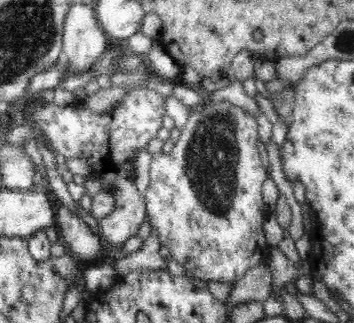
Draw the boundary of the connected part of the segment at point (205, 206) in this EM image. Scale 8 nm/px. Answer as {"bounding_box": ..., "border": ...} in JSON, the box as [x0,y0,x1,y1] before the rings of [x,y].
{"bounding_box":[144,99,271,284],"border":[[[204,99],[198,107],[199,110],[190,114],[187,125],[181,130],[179,139],[172,146],[170,153],[157,154],[151,161],[148,170],[150,182],[144,195],[146,217],[149,217],[151,230],[157,230],[157,237],[161,239],[161,245],[169,248],[171,258],[185,267],[186,274],[189,277],[195,277],[205,282],[211,280],[213,283],[224,282],[231,284],[243,278],[247,270],[256,267],[261,259],[269,255],[271,245],[266,241],[265,233],[262,230],[262,224],[266,222],[266,218],[270,214],[267,204],[263,203],[262,199],[263,183],[268,178],[268,174],[263,167],[263,158],[259,155],[259,148],[257,147],[257,141],[259,140],[257,121],[251,115],[247,115],[241,108],[227,101],[210,102]]]}

